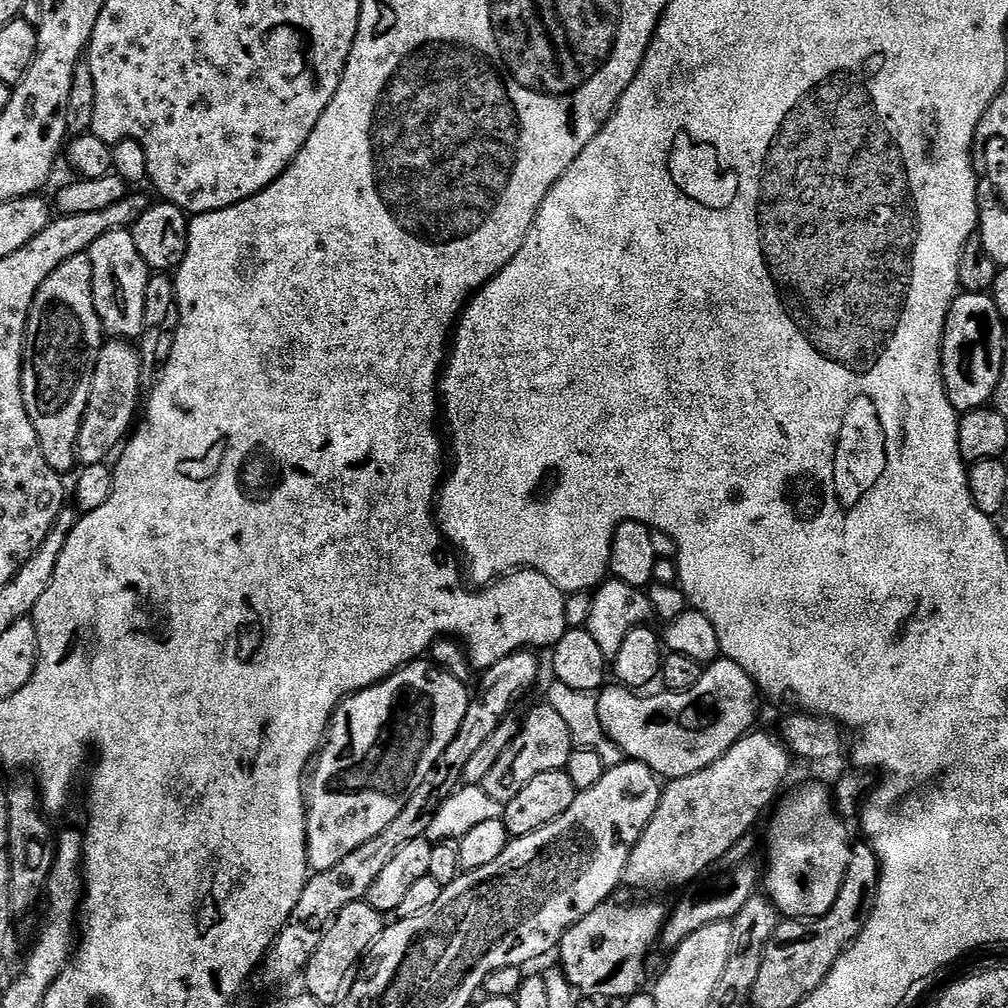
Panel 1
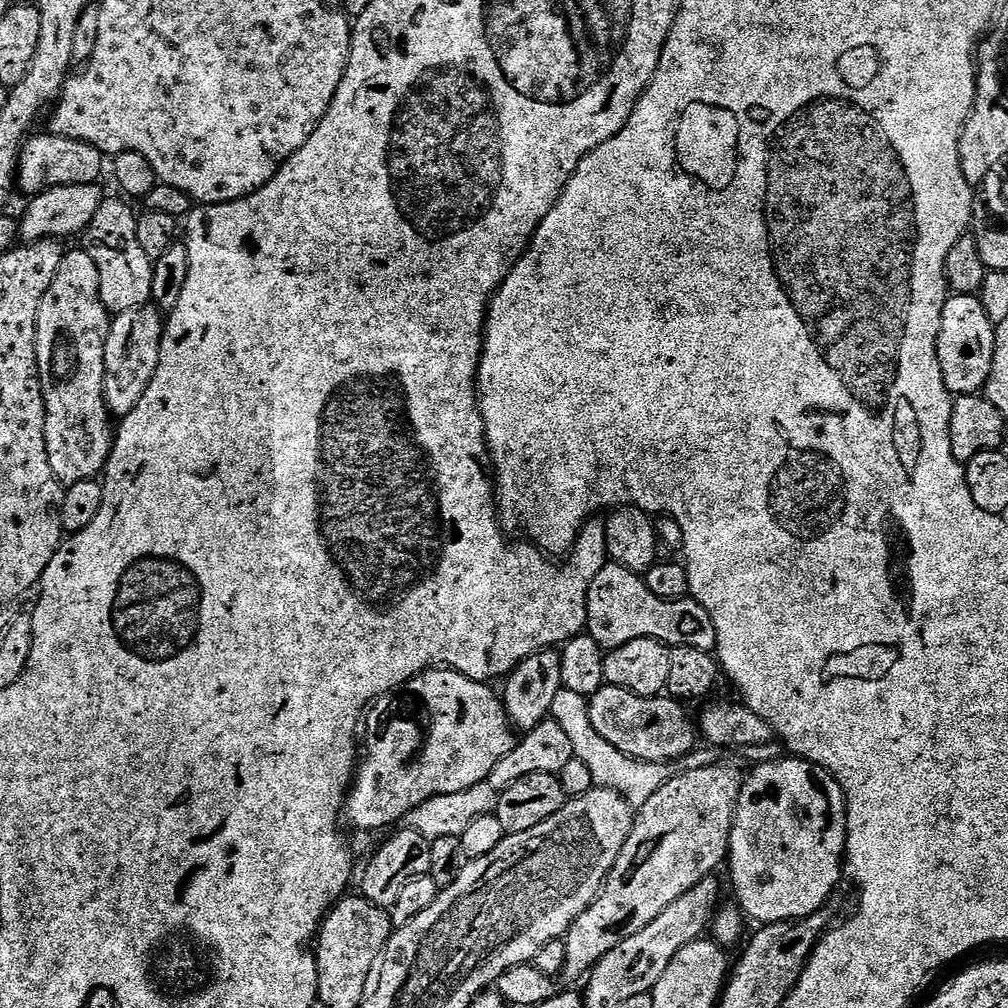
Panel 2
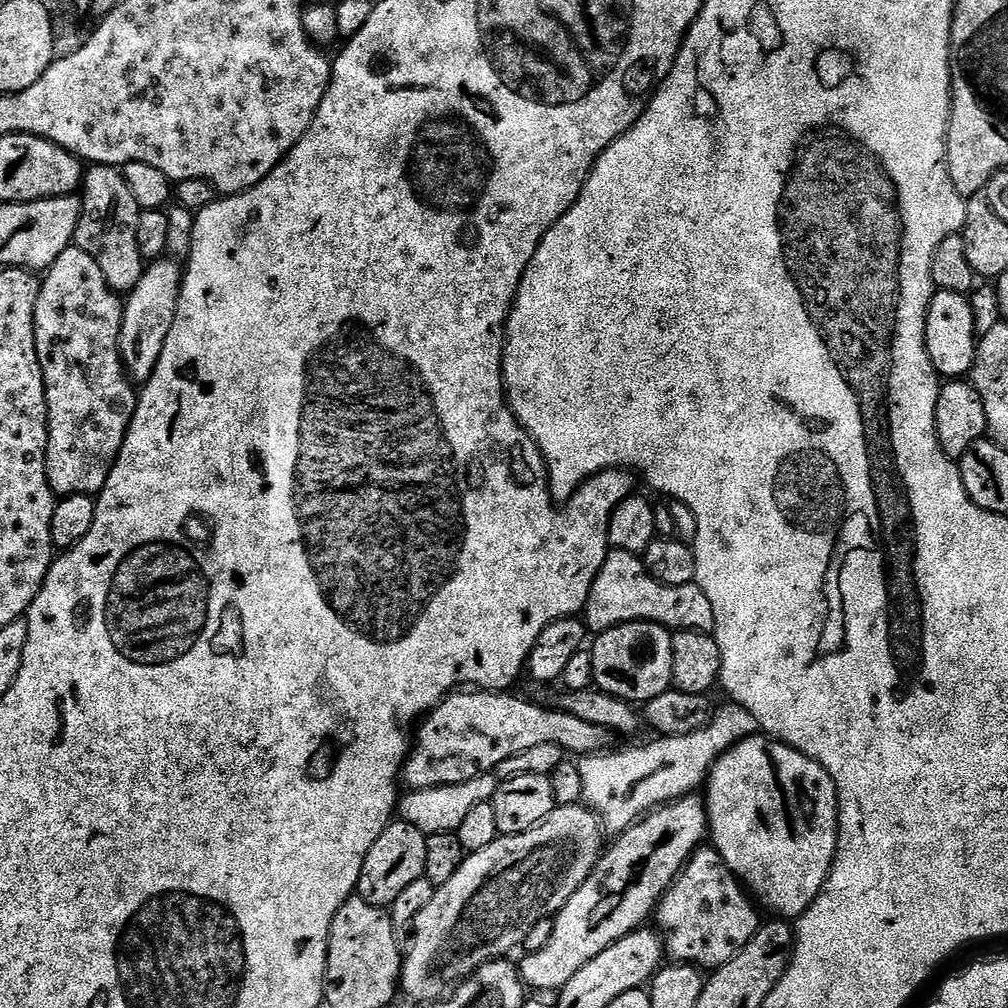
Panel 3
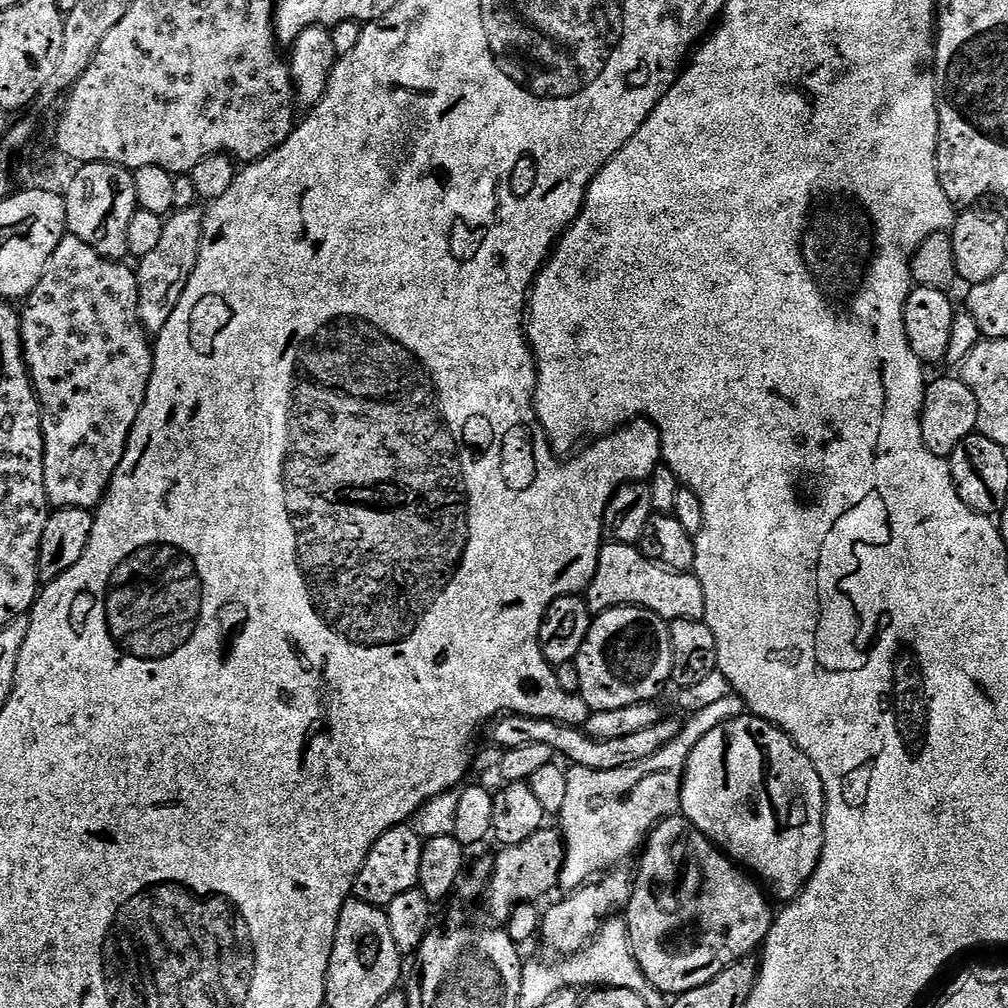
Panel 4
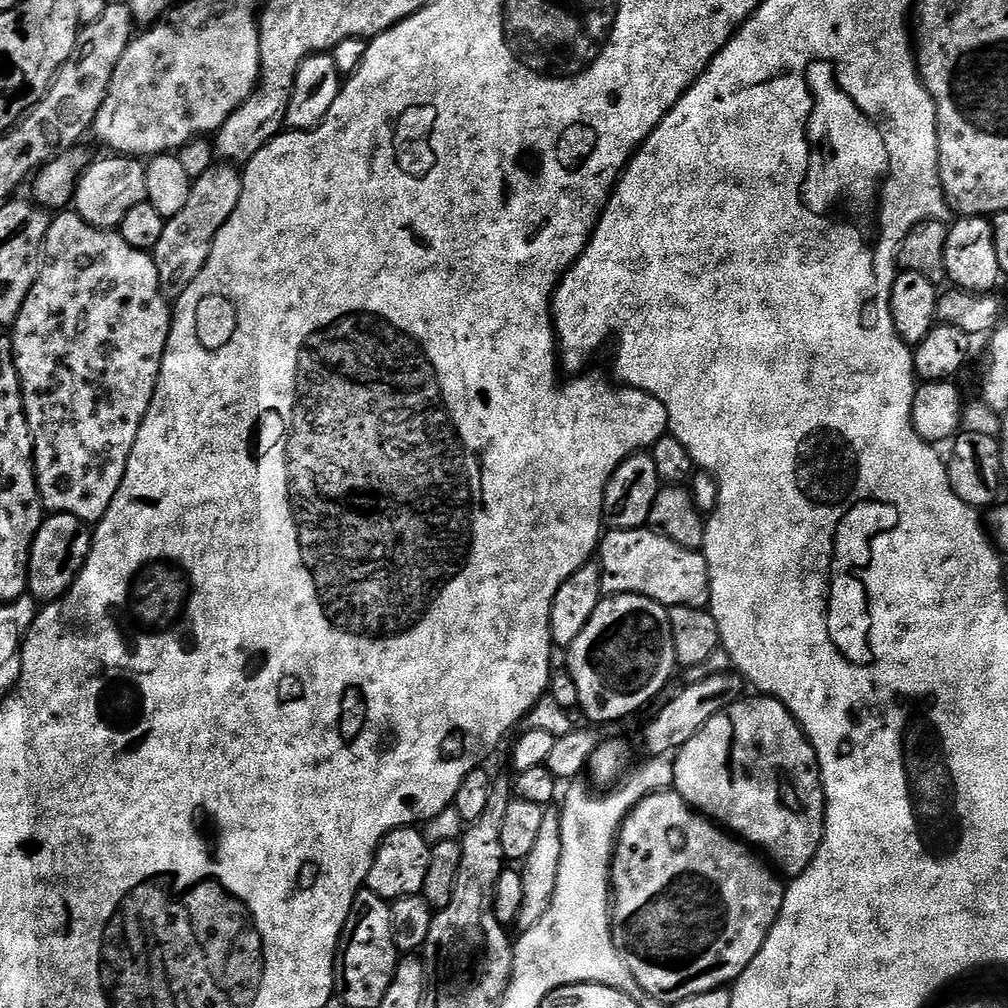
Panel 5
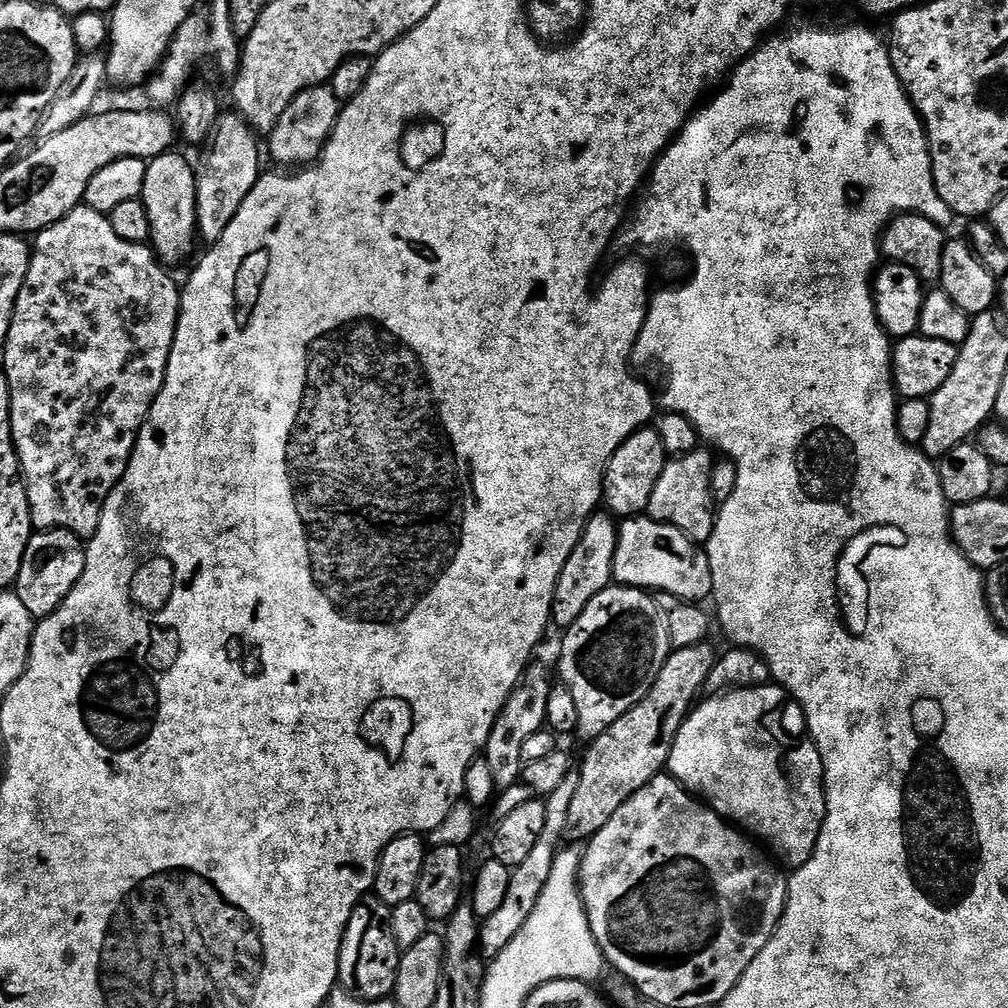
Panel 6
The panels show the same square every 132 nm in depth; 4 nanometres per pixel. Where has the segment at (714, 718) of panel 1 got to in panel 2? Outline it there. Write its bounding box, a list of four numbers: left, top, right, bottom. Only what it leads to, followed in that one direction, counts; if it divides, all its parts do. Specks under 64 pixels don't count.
[588,686,698,765]

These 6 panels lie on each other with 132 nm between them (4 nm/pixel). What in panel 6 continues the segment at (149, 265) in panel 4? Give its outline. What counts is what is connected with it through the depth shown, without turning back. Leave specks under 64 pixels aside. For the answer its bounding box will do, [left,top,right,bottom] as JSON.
[195,111,262,246]

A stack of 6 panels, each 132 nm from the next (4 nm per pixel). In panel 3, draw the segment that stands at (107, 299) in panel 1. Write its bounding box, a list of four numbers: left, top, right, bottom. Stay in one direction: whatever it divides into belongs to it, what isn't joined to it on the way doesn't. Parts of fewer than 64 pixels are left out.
[75,164,146,294]

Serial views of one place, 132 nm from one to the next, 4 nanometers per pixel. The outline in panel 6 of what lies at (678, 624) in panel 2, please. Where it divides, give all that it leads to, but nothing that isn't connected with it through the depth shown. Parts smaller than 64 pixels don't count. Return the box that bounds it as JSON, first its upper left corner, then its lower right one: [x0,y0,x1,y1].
[612,515,712,601]

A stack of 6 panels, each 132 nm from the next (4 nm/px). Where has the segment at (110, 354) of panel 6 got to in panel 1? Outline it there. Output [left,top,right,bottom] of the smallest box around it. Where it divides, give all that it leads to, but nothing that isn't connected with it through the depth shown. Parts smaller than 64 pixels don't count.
[22,255,106,474]

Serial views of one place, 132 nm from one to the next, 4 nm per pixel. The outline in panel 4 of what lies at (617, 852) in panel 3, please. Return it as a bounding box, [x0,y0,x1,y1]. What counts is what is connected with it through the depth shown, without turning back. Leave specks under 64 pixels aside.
[539,870,633,957]

